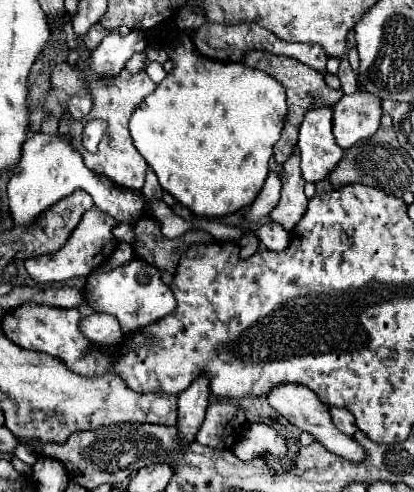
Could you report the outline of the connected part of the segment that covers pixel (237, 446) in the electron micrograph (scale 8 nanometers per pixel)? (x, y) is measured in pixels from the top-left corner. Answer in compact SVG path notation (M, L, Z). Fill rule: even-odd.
M247 424L241 432L241 436L235 440L233 448L235 456L241 460L253 460L253 458L271 458L279 456L283 458L287 454L285 438L277 434L271 426L265 424Z

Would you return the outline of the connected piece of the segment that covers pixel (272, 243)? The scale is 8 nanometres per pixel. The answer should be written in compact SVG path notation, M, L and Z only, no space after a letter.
M267 222L267 224L263 224L261 228L257 228L255 234L257 234L257 238L261 240L261 244L263 244L265 248L273 250L273 252L285 250L285 248L289 246L289 240L291 240L289 232L285 232L285 230L281 228L281 224L273 224L273 222Z

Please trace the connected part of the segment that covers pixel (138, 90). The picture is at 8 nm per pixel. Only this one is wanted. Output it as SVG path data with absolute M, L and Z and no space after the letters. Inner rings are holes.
M123 70L119 76L113 76L113 78L93 78L89 86L93 92L93 112L87 116L87 120L81 120L81 122L79 120L61 120L59 122L59 136L69 138L69 144L83 156L83 162L85 162L85 166L89 166L89 170L93 170L97 174L105 174L115 184L121 184L125 188L141 190L143 182L145 182L145 172L149 166L147 166L145 158L133 146L133 140L129 134L129 118L131 118L133 110L141 104L141 100L157 88L157 84L147 76L145 70L137 72L137 74ZM93 118L107 122L107 130L105 130L105 134L99 142L99 150L95 154L87 152L81 144L83 128Z

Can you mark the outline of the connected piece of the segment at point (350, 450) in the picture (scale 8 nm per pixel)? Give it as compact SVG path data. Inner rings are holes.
M285 382L285 384L277 384L275 388L271 388L271 392L265 396L269 406L275 408L283 418L287 418L293 426L309 432L315 436L317 442L321 442L329 452L343 456L347 460L353 462L361 462L365 458L365 450L349 436L345 436L343 432L337 432L337 428L333 428L333 424L329 422L329 406L321 404L321 400L317 398L317 394L313 390L309 390L303 384L293 384L293 382Z

